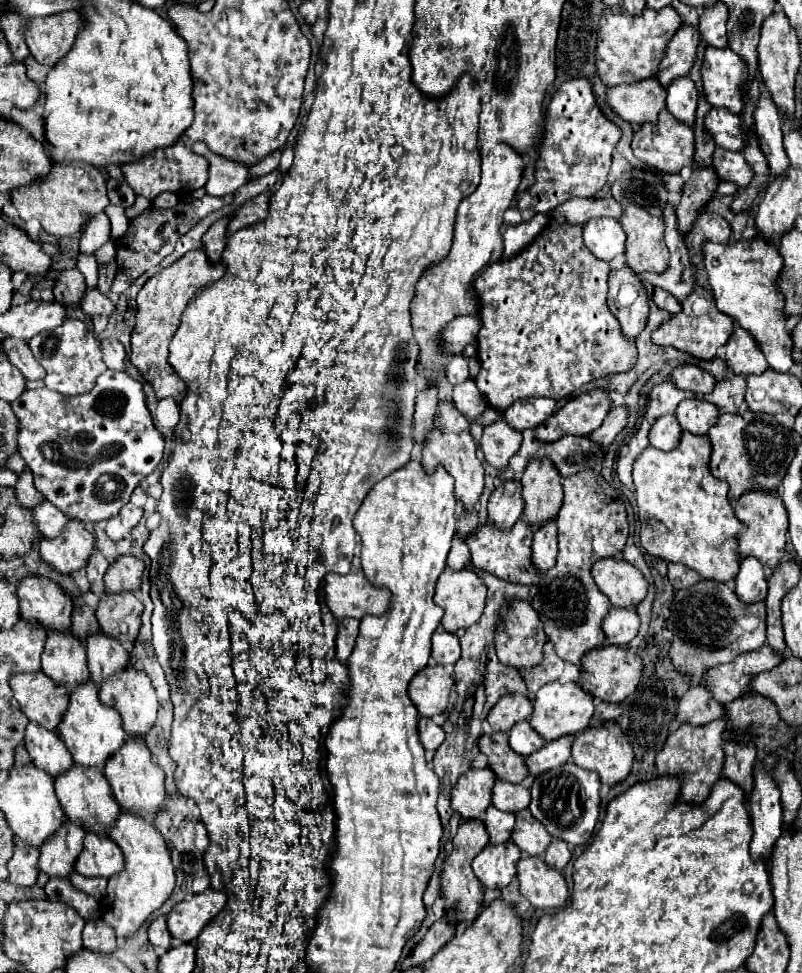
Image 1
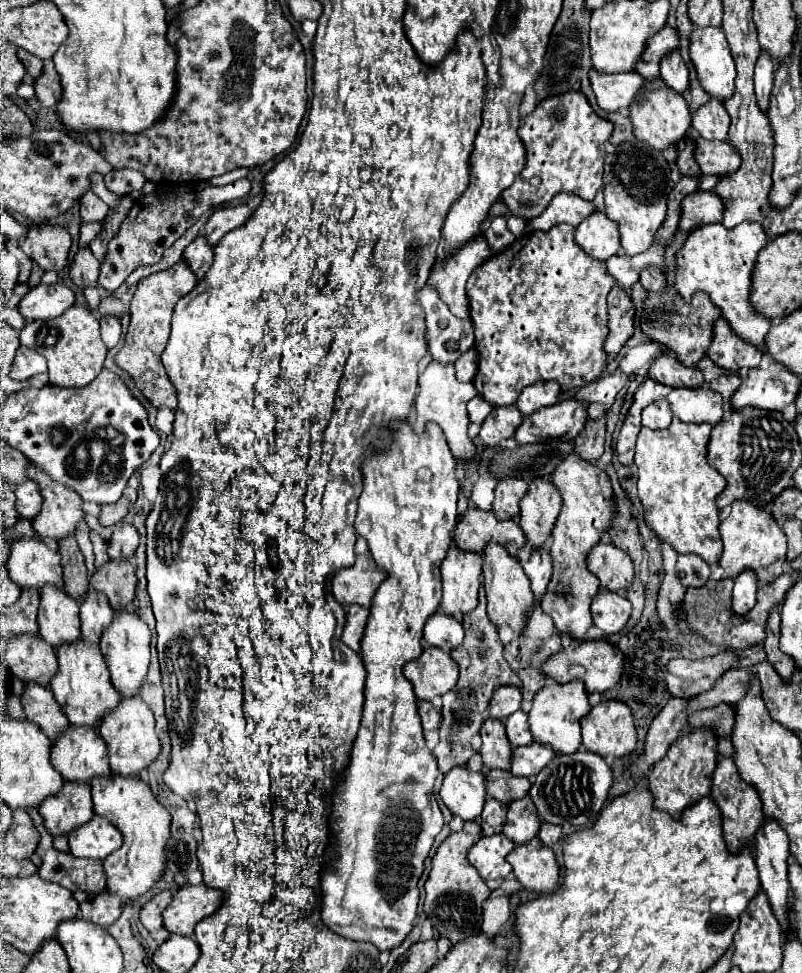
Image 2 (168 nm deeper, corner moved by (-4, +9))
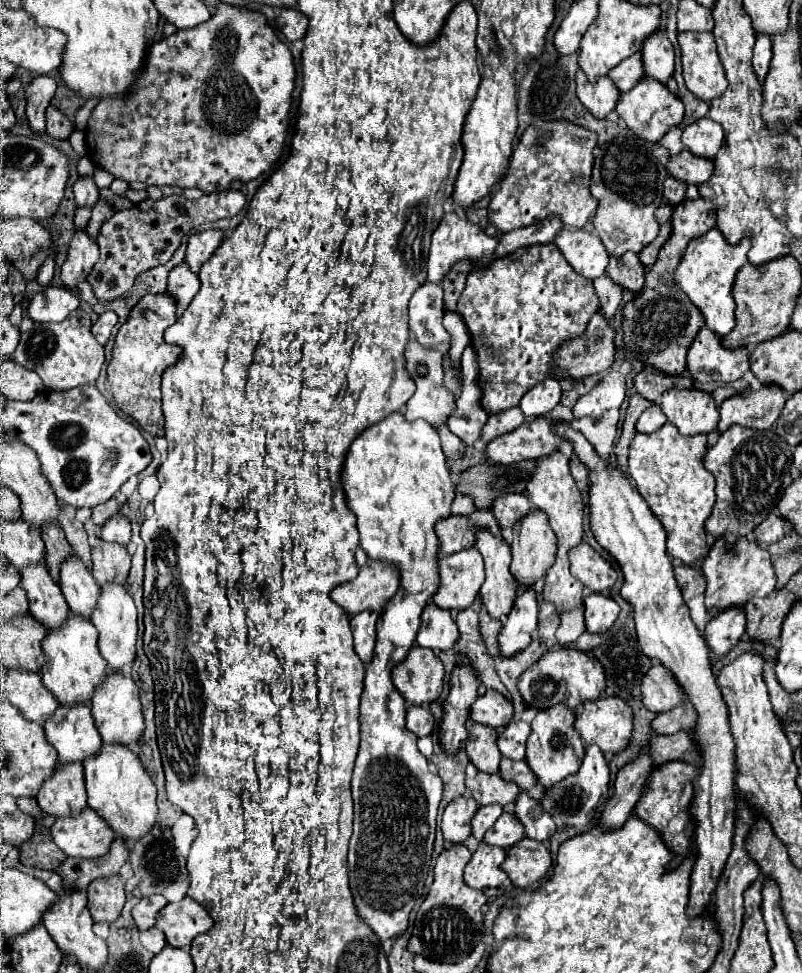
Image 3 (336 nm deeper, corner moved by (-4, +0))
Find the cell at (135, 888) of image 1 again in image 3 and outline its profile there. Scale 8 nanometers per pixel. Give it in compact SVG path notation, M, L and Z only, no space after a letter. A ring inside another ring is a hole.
M102 746L102 752L84 762L88 806L100 814L108 826L128 844L142 840L156 824L156 786L146 774L140 758L126 746Z

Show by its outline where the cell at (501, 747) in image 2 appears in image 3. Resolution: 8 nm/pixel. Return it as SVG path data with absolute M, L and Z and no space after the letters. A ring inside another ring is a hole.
M474 724L468 740L466 740L466 752L472 760L472 764L486 774L496 774L500 770L500 750L496 748L496 736L498 732L494 728Z

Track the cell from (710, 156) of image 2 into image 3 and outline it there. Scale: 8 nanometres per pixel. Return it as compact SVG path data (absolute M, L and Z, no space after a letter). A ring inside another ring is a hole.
M684 148L684 152L678 158L670 158L668 170L674 178L698 186L704 180L708 180L708 176L712 176L712 160L702 156L692 156L692 152Z

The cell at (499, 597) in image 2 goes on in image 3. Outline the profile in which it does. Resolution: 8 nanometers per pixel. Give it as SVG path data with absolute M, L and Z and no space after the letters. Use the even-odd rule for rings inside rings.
M480 530L476 534L476 548L486 564L486 580L480 588L482 602L494 620L506 620L518 592L518 580L510 572L510 546L490 532Z

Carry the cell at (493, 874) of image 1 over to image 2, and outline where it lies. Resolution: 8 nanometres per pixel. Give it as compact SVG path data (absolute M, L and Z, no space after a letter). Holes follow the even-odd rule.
M504 835L482 837L470 851L468 861L476 867L482 879L504 879L512 867L506 863L506 855L514 849L514 843Z

